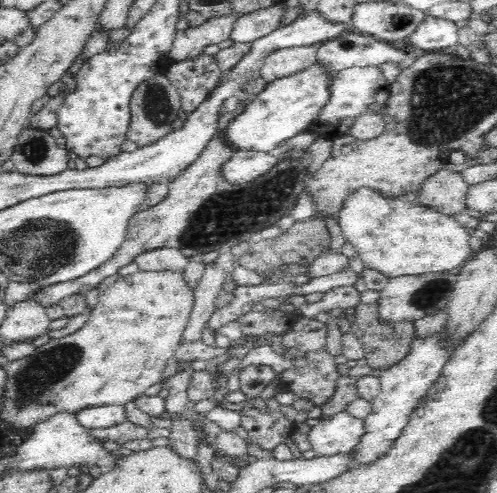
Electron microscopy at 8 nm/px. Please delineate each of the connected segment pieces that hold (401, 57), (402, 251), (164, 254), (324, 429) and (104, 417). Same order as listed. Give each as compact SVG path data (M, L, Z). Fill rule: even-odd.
M350 32L317 46L317 58L330 61L334 72L352 67L410 64L414 57L407 46L393 46L373 36Z
M360 187L349 192L344 196L338 214L342 234L345 240L355 247L364 268L377 270L390 278L425 272L457 271L458 267L474 254L468 244L469 232L453 216L446 216L417 201L407 201L402 196L388 196L374 187Z
M153 248L136 253L133 262L143 271L157 271L158 269L184 270L188 258L176 248Z
M350 411L323 416L319 423L311 428L308 439L312 443L312 448L318 451L318 456L352 451L362 442L362 438L366 434L366 421L364 420L364 417L352 415Z
M123 404L87 406L74 413L77 421L86 428L106 428L126 420Z

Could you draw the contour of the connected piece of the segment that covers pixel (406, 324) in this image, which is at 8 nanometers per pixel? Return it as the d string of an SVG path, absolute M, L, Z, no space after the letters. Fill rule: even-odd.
M366 302L355 307L349 333L362 344L364 358L371 369L384 371L402 361L407 353L410 341L417 335L414 321L388 321L380 313L380 303Z

